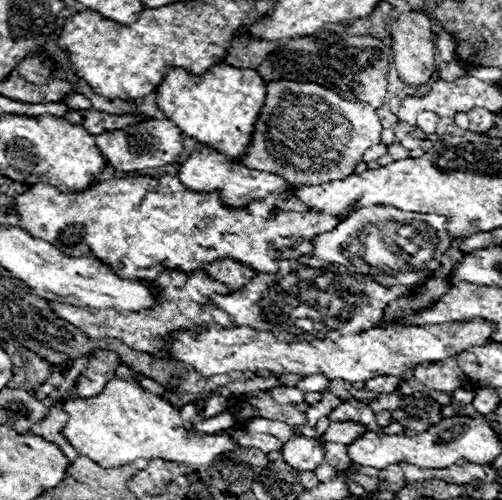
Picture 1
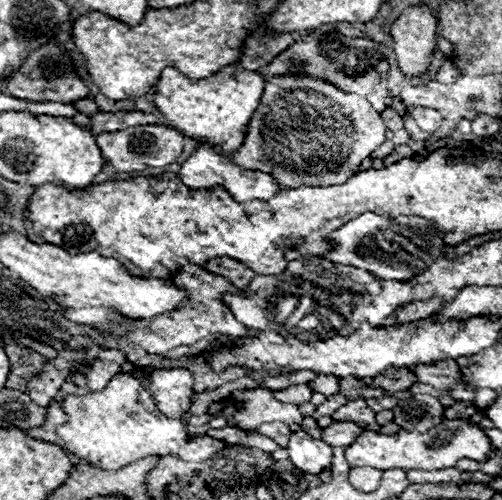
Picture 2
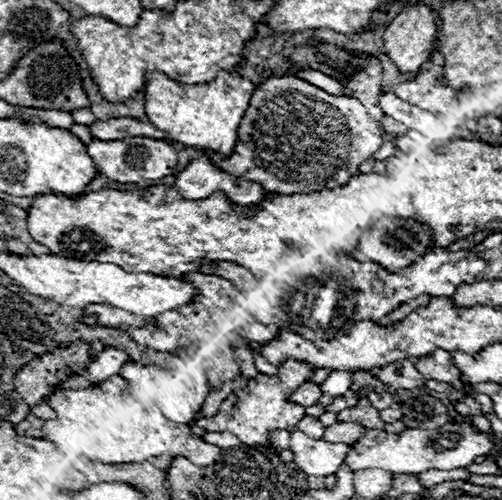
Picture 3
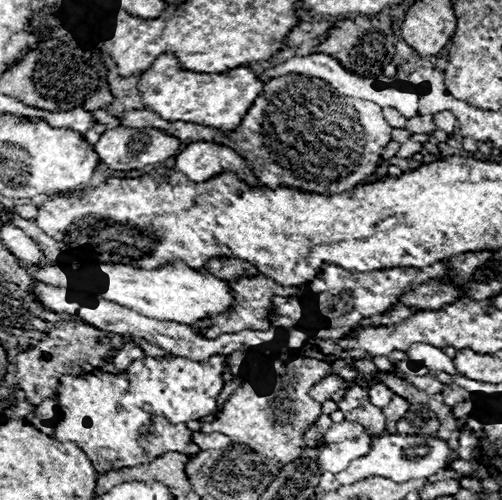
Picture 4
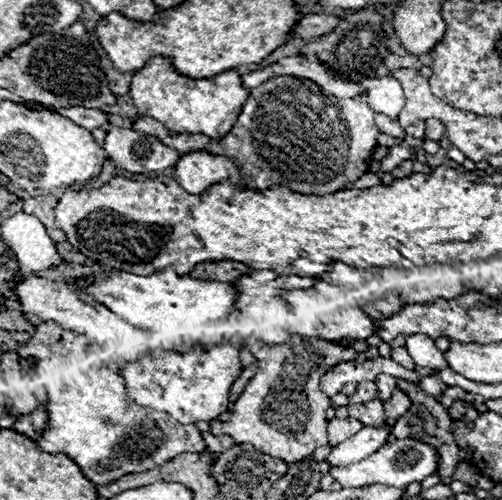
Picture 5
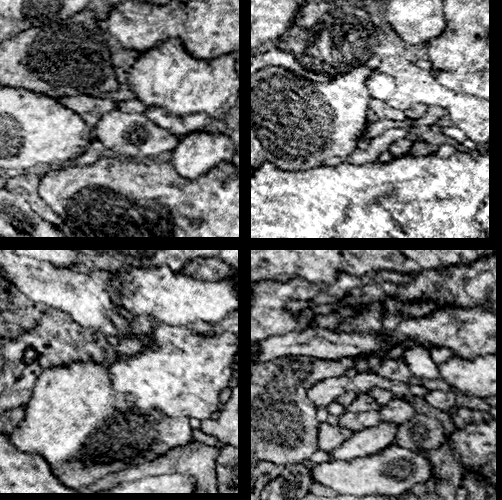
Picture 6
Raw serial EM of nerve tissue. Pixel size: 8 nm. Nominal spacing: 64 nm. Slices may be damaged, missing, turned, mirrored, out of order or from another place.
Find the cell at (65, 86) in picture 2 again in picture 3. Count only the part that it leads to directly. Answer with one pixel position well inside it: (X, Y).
(47, 79)

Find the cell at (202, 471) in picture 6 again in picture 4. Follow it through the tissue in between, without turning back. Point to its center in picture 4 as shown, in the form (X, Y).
(171, 470)

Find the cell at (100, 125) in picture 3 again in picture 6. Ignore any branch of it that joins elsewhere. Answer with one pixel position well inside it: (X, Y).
(276, 115)

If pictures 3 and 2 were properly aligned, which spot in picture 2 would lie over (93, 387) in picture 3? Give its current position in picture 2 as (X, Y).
(100, 387)

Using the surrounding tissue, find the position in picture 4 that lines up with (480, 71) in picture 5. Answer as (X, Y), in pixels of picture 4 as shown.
(494, 68)

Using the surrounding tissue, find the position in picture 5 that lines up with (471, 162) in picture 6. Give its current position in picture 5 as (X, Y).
(471, 186)

